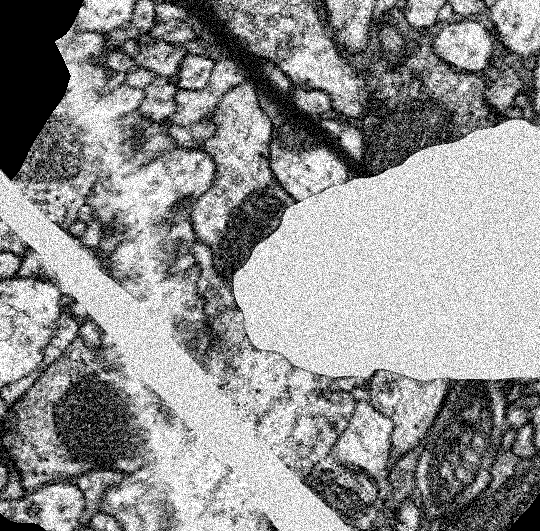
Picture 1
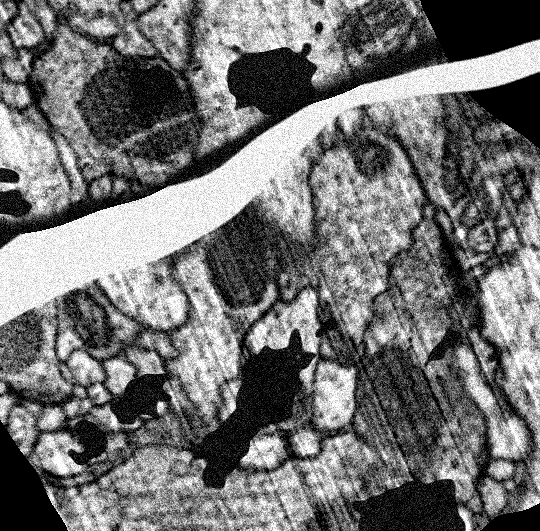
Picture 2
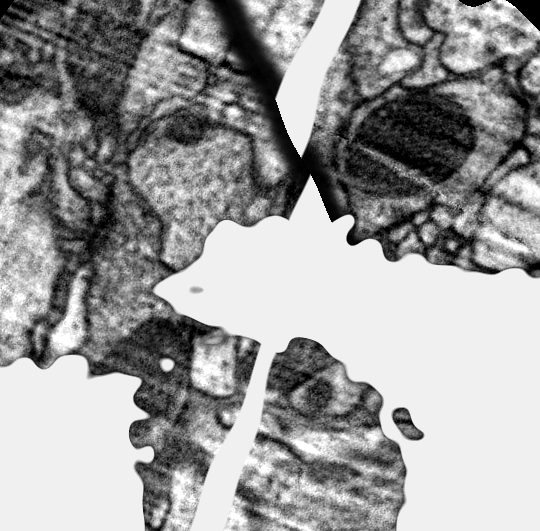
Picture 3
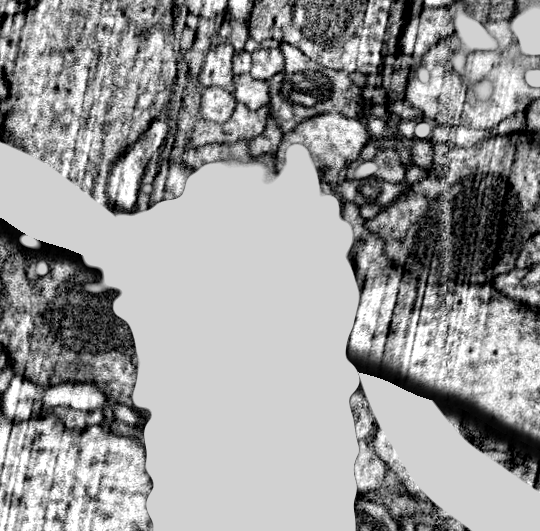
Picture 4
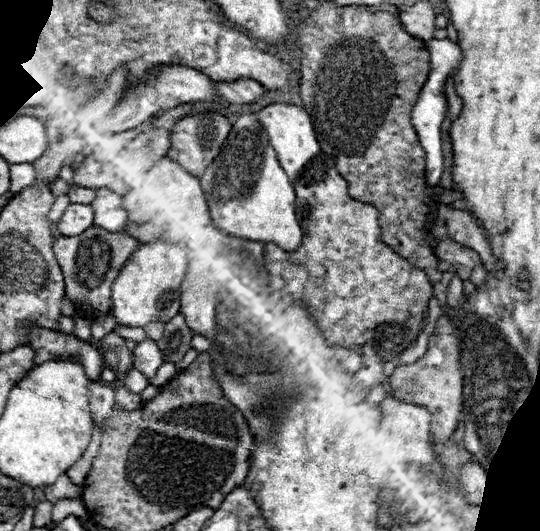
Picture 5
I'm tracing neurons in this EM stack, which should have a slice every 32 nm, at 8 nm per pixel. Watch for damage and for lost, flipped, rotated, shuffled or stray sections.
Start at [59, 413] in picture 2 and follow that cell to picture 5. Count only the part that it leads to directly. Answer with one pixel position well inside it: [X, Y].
[23, 175]

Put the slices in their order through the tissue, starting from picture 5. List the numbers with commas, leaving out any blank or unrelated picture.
5, 3, 1, 4, 2

